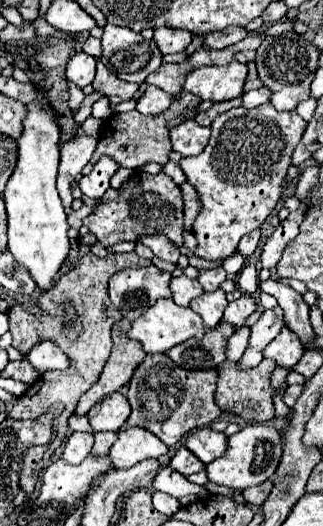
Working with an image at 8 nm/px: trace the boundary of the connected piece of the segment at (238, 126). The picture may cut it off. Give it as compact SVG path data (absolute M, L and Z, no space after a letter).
M271 103L255 109L237 107L213 121L209 143L201 155L183 157L181 169L203 203L193 225L199 243L197 255L207 261L233 255L241 237L259 229L275 211L283 195L293 149L301 141L305 125L295 111L275 111Z

